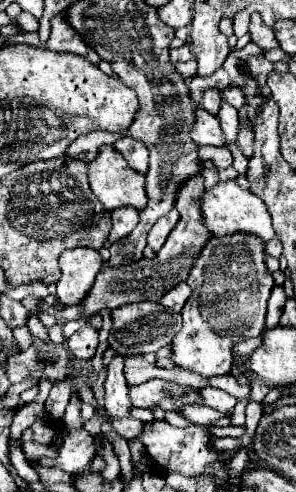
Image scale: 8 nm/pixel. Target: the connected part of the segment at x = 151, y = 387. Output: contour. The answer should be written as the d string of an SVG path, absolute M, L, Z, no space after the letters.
M147 380L139 386L129 386L129 398L135 408L163 408L165 412L179 412L185 404L201 404L199 388L181 386L167 380Z

